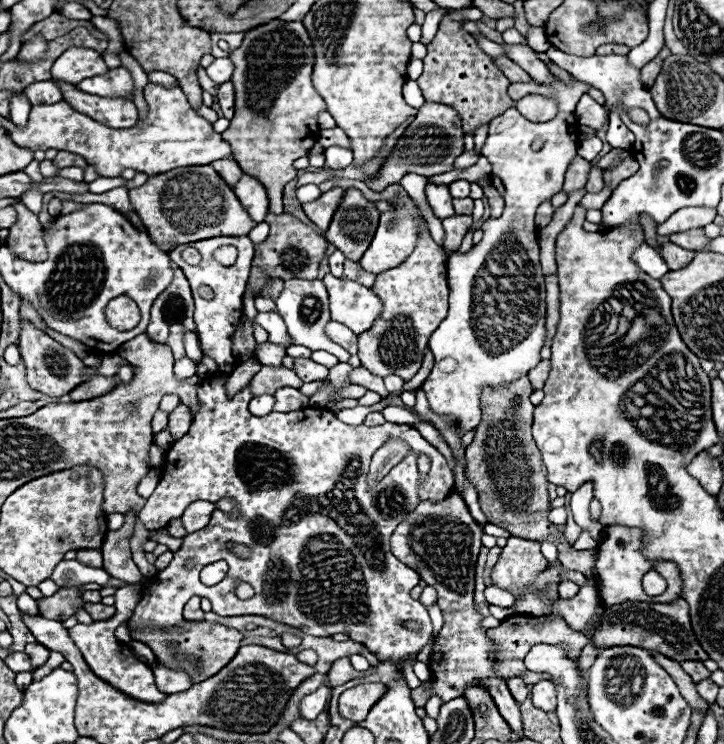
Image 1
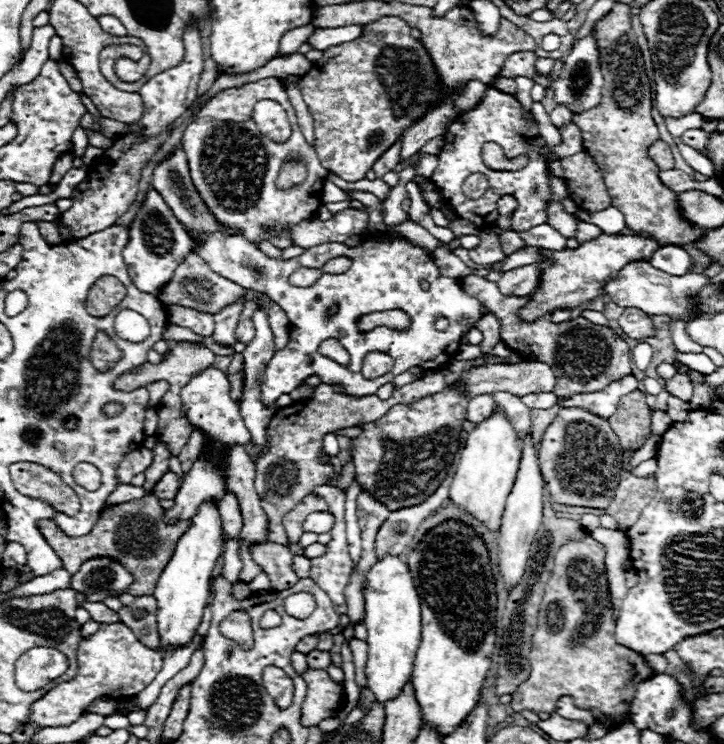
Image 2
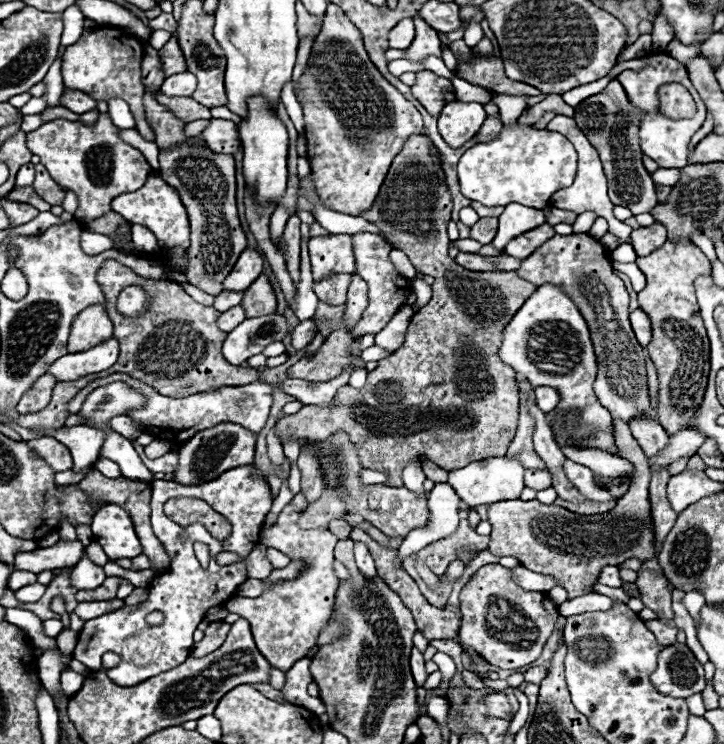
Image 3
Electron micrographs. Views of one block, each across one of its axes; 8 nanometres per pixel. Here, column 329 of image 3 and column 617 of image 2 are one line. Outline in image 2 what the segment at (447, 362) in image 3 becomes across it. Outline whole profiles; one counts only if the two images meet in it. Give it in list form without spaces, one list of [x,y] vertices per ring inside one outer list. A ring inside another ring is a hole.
[[[636,390],[620,398],[616,412],[608,418],[622,448],[642,446],[650,436],[650,408],[644,392]]]

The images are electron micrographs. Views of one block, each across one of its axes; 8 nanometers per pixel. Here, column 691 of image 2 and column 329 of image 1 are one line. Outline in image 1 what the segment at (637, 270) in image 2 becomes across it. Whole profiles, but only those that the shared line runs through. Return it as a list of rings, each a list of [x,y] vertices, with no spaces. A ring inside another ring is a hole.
[[[332,274],[322,278],[328,294],[330,294],[330,316],[332,320],[352,328],[352,332],[360,334],[372,326],[376,314],[382,310],[382,302],[378,296],[352,280],[340,280]]]

